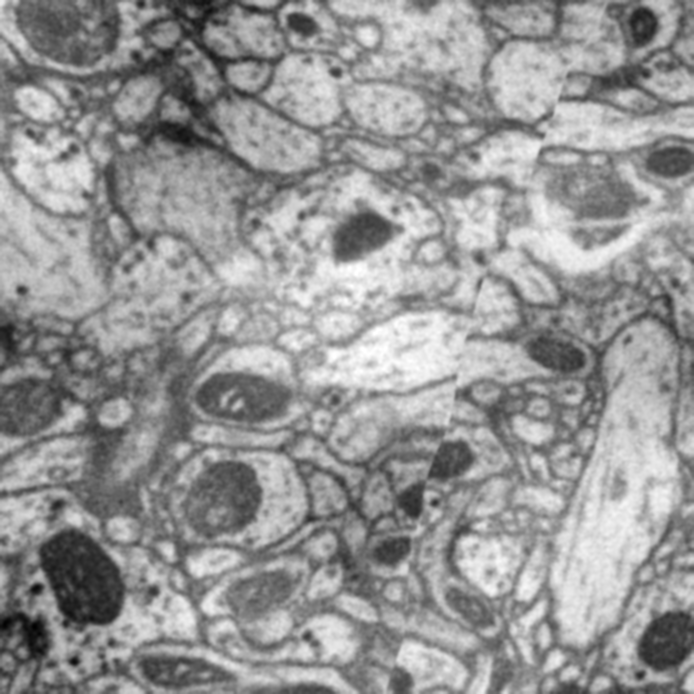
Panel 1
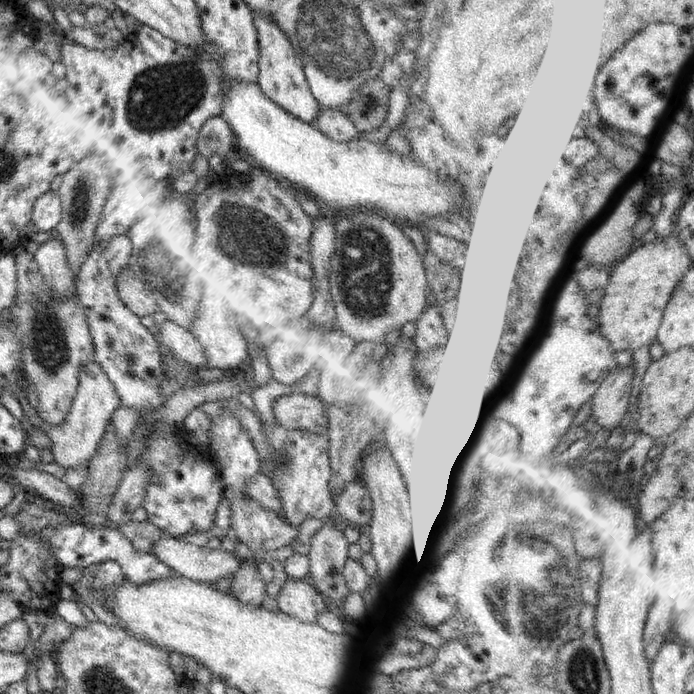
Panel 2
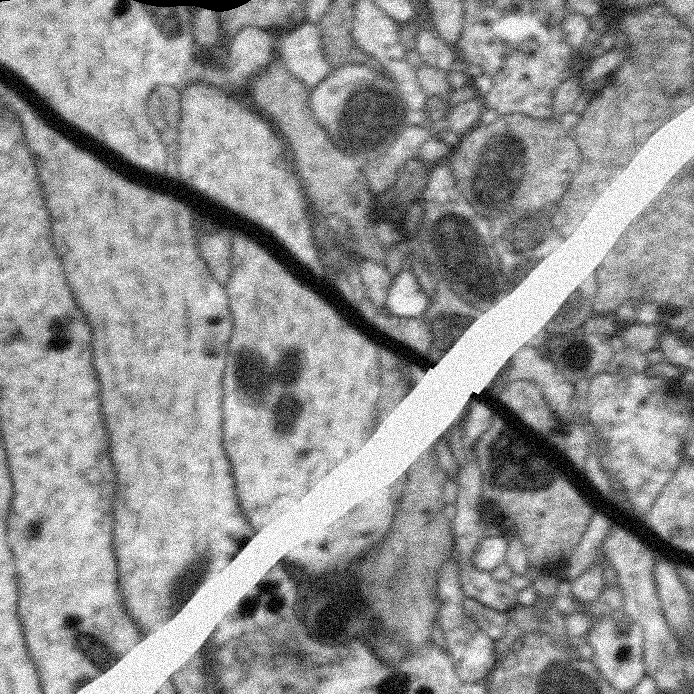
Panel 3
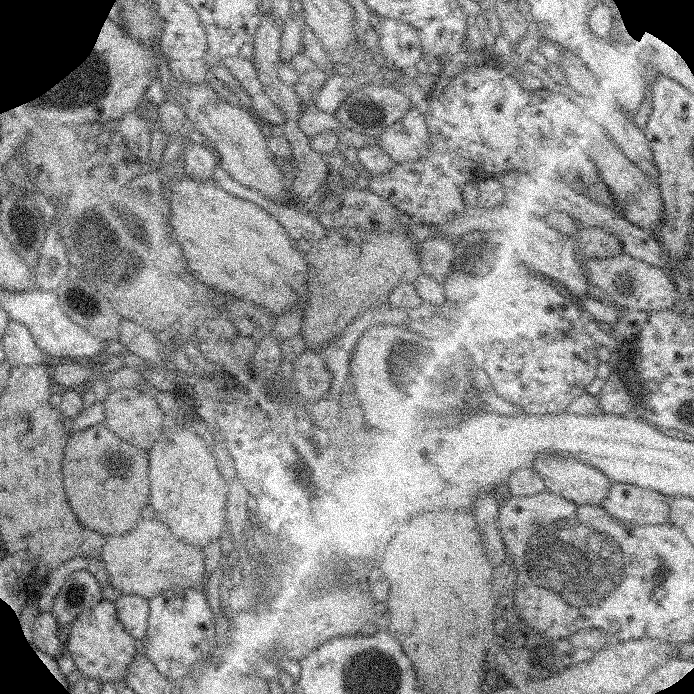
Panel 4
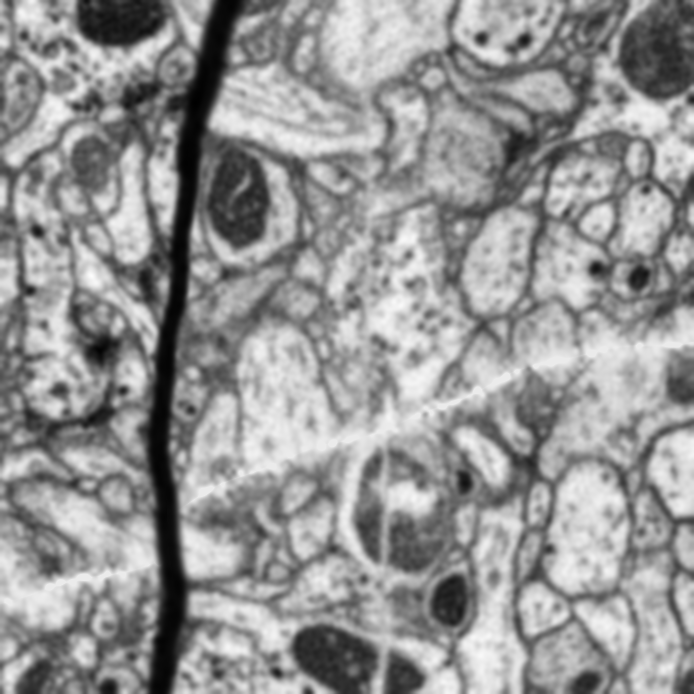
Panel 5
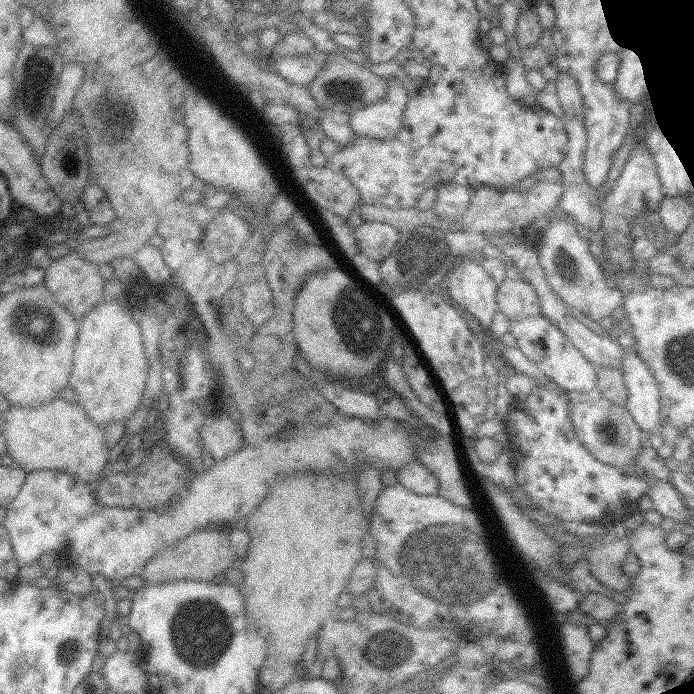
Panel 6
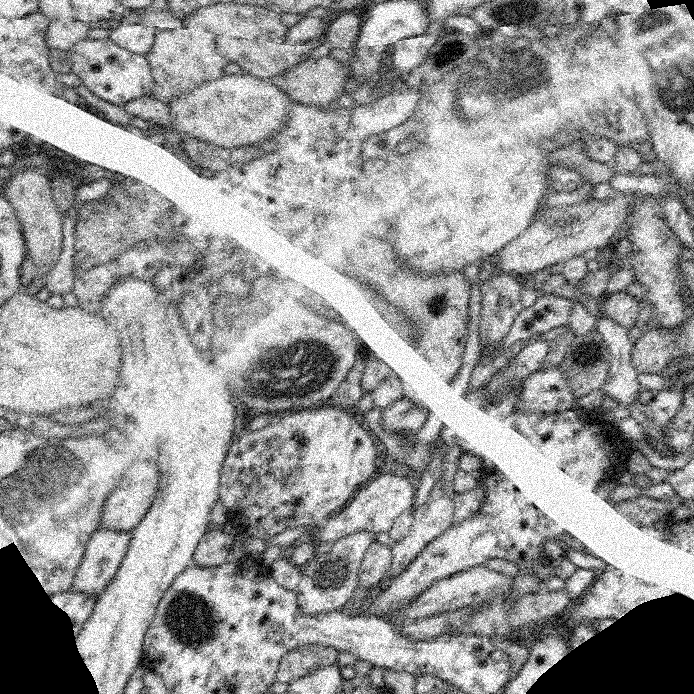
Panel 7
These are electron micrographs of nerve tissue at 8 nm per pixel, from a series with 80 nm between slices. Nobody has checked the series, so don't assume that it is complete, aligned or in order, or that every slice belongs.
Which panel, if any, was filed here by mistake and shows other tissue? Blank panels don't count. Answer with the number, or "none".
3

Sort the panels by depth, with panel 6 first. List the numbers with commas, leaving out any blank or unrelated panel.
6, 4, 7, 5, 2, 1

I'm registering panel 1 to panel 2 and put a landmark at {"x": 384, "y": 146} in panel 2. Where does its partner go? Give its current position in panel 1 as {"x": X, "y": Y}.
{"x": 132, "y": 373}

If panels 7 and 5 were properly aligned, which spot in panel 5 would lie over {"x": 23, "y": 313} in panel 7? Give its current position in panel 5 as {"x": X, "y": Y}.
{"x": 428, "y": 37}

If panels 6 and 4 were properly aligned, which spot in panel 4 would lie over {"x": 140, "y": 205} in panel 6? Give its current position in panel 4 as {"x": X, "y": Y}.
{"x": 165, "y": 320}

